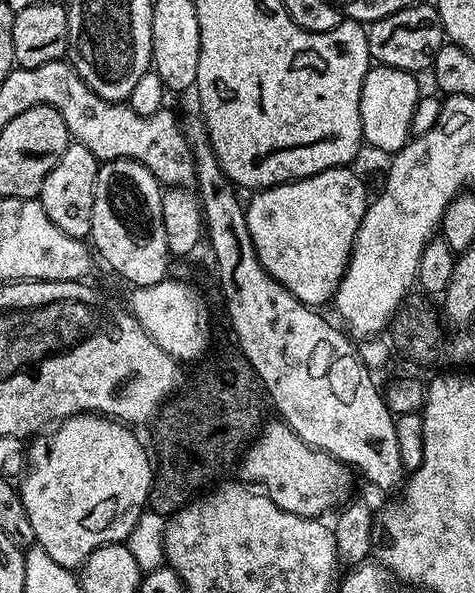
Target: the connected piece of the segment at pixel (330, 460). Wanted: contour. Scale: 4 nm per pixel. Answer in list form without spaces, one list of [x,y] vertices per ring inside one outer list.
[[[270,420],[244,449],[238,461],[239,479],[245,485],[262,490],[263,495],[272,499],[274,506],[290,514],[320,518],[335,504],[348,504],[350,496],[347,492],[352,488],[353,469],[330,454],[302,442],[302,438],[298,438],[298,434],[294,434],[283,420]]]

